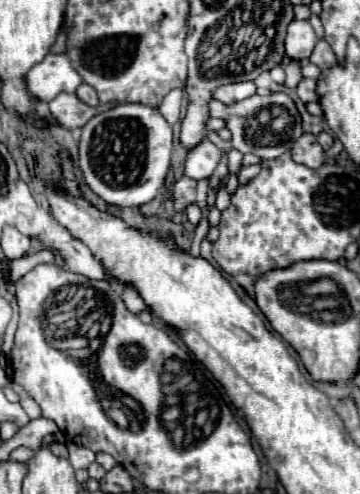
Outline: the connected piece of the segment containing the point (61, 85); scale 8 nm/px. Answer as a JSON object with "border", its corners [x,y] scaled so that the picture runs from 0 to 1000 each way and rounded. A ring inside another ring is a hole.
{"border":[[[139,107],[117,128],[94,132],[78,144],[78,180],[111,204],[144,204],[167,188],[206,188],[228,168],[222,152],[200,144],[200,128],[189,128],[189,111]]]}

